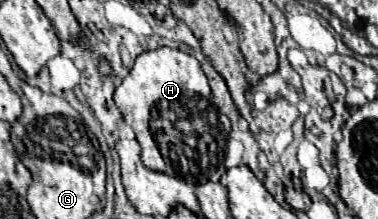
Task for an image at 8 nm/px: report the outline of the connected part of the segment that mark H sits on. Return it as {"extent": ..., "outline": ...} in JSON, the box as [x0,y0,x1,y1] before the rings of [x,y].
{"extent":[115,46,227,184],"outline":[[[165,46],[157,50],[141,52],[131,72],[115,90],[115,104],[121,110],[125,122],[135,130],[137,142],[141,144],[141,160],[147,168],[181,178],[189,184],[221,180],[225,172],[223,162],[225,162],[225,150],[227,150],[227,130],[219,120],[219,112],[213,104],[207,76],[197,58]]]}

